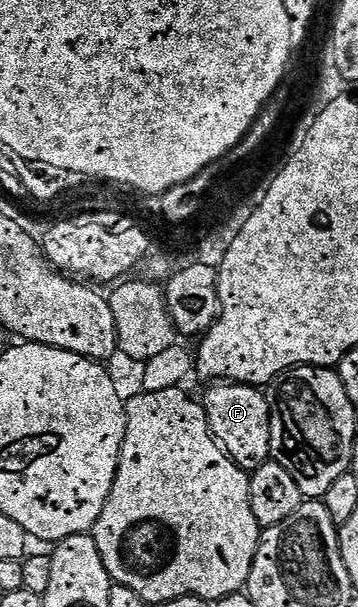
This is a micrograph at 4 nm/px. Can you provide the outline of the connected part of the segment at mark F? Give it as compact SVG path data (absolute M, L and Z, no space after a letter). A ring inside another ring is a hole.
M221 381L206 393L203 398L203 406L207 413L209 428L213 431L218 443L228 455L247 473L259 469L259 465L270 462L271 459L271 410L270 400L261 387L251 387L247 383L235 383L232 381Z

